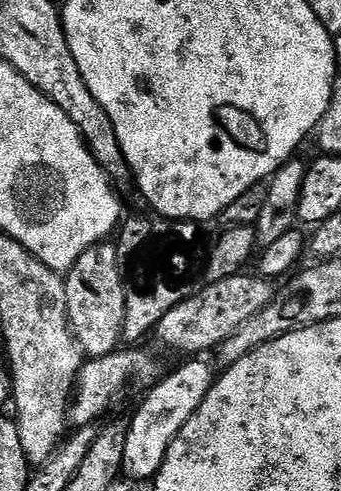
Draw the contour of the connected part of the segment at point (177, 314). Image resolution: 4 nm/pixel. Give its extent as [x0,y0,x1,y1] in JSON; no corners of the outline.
[155,272,275,356]

